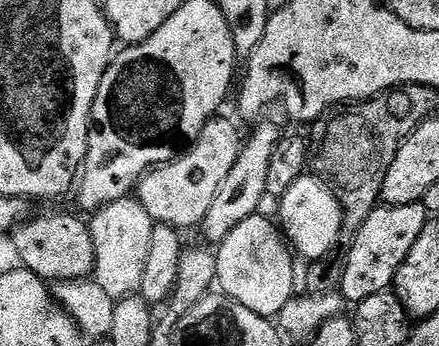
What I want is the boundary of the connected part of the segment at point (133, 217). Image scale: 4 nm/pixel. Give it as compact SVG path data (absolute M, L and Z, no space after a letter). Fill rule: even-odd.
M132 196L124 197L92 214L93 221L88 222L95 243L97 263L95 280L107 295L114 299L134 296L143 283L143 271L147 267L147 255L151 251L151 235L154 219L147 215L141 202Z

